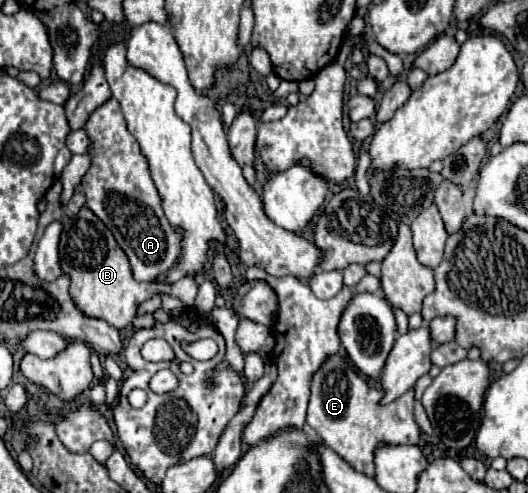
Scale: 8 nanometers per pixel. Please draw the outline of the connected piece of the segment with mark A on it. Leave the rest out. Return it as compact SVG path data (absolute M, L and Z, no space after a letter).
M109 98L105 104L101 104L89 116L85 132L91 140L87 152L91 156L91 168L81 178L87 208L113 232L117 244L131 262L133 278L153 282L177 260L181 250L181 246L177 246L177 238L181 238L181 234L169 226L161 210L161 198L151 180L145 156L125 126L119 102Z

